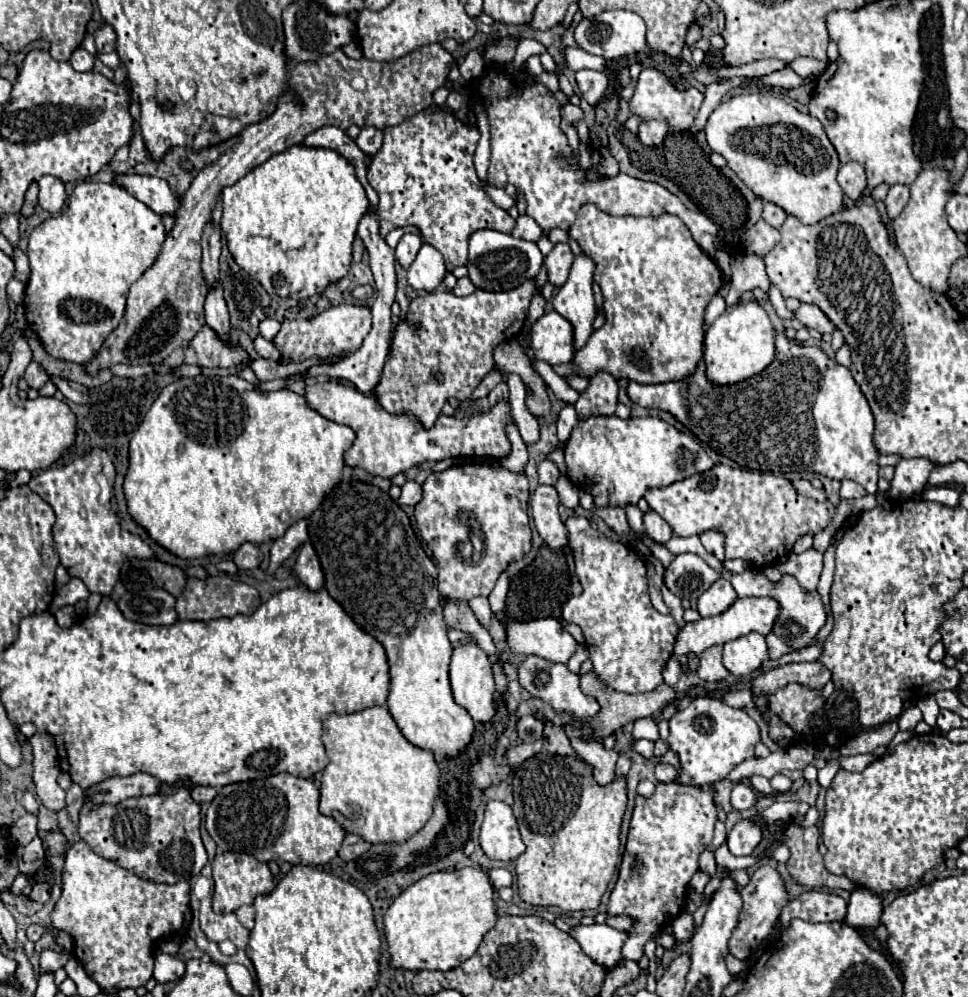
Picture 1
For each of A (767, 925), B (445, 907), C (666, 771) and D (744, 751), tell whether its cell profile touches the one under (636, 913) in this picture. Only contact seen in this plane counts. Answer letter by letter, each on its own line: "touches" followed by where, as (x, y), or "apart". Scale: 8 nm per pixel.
A: apart
B: apart
C: touches (667, 782)
D: touches (688, 784)

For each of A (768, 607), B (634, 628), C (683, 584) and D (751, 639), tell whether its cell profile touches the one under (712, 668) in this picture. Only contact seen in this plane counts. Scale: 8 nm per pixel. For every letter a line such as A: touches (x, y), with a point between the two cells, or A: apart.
A: touches (710, 646)
B: apart
C: apart
D: touches (722, 661)

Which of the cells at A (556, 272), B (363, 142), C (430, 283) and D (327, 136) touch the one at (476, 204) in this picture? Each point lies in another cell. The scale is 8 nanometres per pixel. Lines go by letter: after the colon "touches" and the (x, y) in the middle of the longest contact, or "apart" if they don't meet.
A: apart
B: touches (381, 144)
C: touches (439, 253)
D: touches (372, 188)

